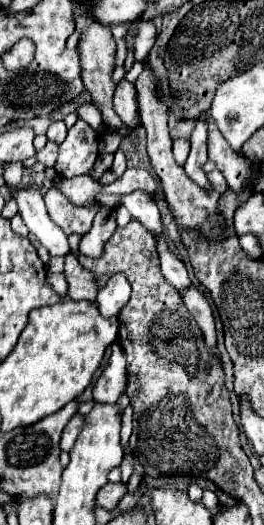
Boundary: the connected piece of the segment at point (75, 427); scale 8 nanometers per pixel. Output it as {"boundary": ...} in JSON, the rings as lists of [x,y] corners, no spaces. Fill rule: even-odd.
{"boundary":[[[74,415],[74,417],[70,419],[70,423],[66,425],[64,433],[62,433],[60,447],[62,447],[64,451],[70,451],[70,449],[74,447],[74,441],[76,441],[78,433],[82,431],[82,427],[84,427],[84,415]]]}

